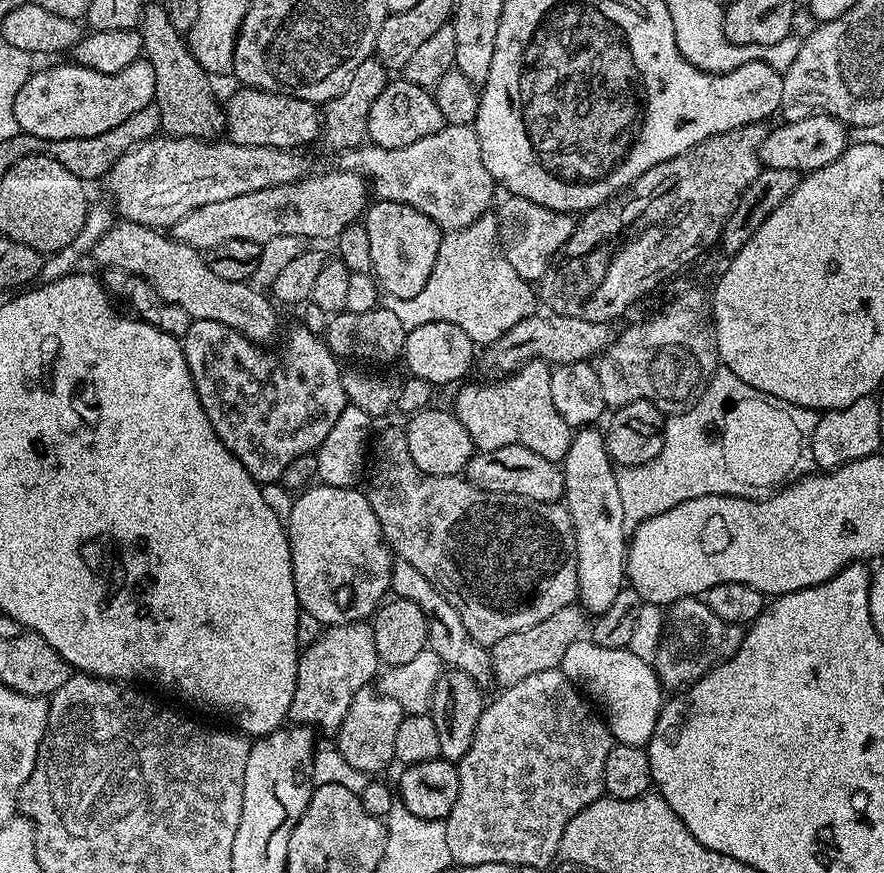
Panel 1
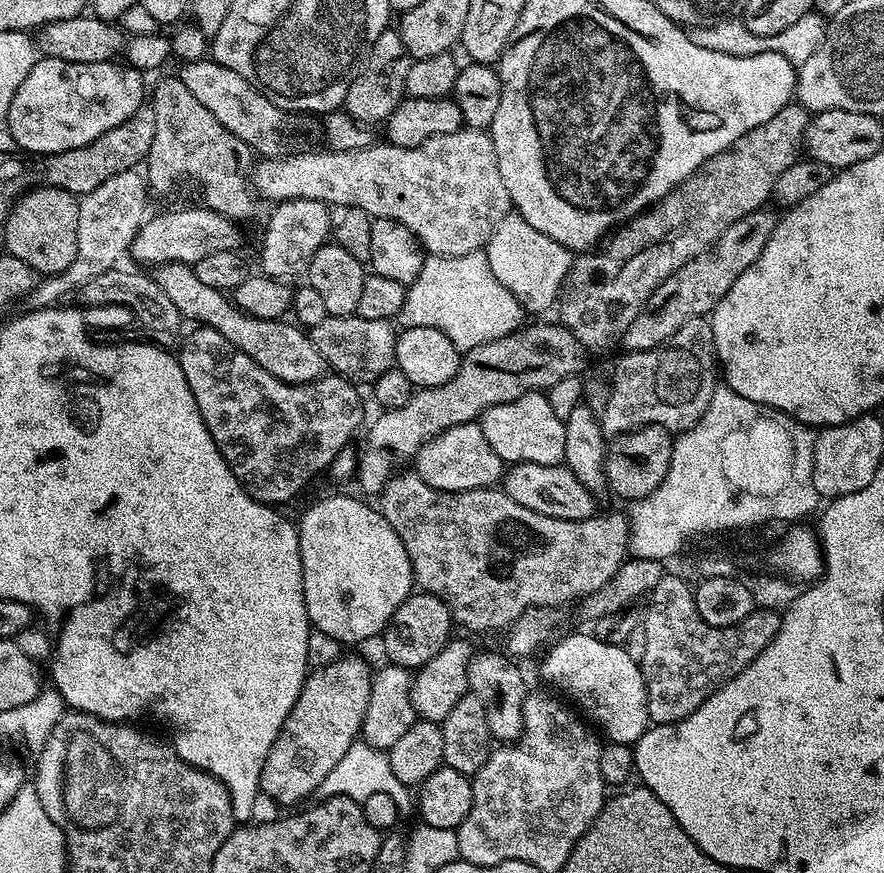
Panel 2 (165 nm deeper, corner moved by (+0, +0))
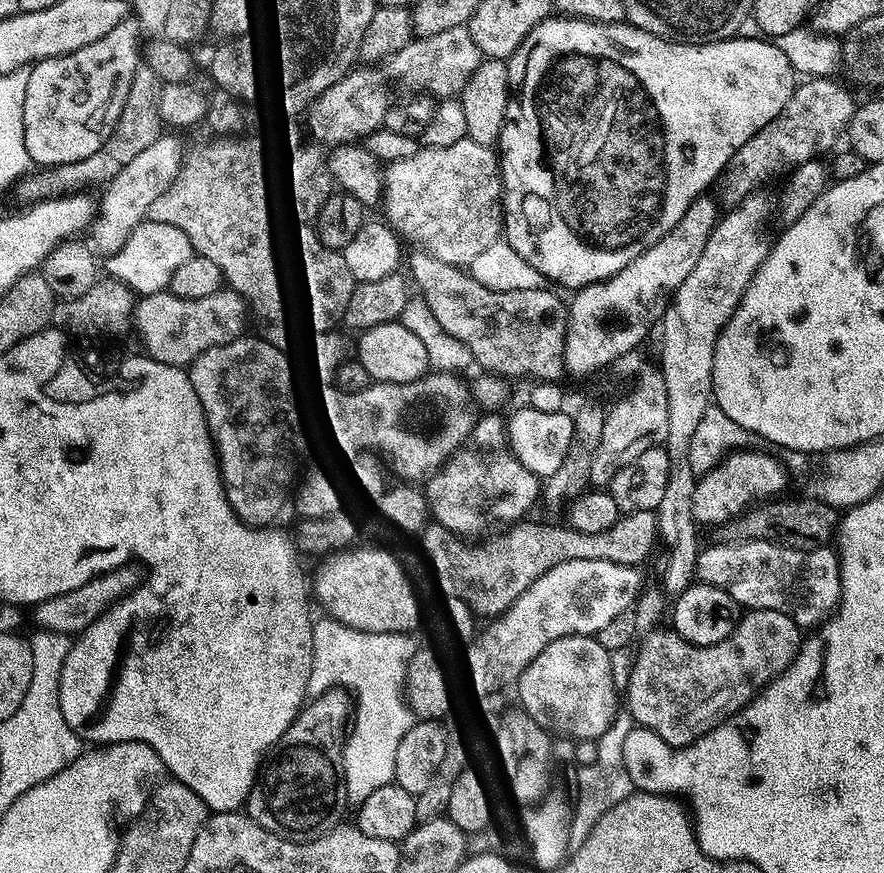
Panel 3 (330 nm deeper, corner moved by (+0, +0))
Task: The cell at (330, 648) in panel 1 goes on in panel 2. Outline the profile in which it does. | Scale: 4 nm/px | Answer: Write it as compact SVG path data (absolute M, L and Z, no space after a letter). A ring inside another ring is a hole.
M341 655L340 659L330 662L326 666L309 671L304 678L304 685L298 694L298 702L290 710L278 738L274 738L274 746L270 746L270 754L264 760L260 775L260 791L265 797L269 796L276 804L303 805L309 795L316 793L318 786L326 782L326 774L342 762L346 750L350 750L352 743L361 735L366 706L370 706L370 690L374 668L371 668L360 656Z

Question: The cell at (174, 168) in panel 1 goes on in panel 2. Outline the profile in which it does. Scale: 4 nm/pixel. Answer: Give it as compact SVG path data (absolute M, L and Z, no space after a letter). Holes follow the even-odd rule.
M465 126L454 134L438 134L422 142L422 146L413 148L377 142L366 150L308 151L301 150L276 159L261 159L252 169L255 191L271 202L317 200L337 209L361 208L377 220L402 222L406 230L420 239L425 253L433 256L461 256L481 251L490 234L494 234L498 222L513 211L506 182L502 182L502 170L498 170L498 154L494 154L492 137L479 128Z

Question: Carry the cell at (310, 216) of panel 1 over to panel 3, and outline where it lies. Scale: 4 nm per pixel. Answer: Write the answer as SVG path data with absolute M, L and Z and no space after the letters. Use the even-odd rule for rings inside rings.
M146 218L131 232L122 250L109 257L106 264L115 279L122 281L133 293L141 296L165 291L171 285L174 270L187 257L187 245L176 226Z

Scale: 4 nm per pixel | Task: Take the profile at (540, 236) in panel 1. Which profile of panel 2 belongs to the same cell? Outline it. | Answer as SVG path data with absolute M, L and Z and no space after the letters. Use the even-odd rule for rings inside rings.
M510 214L498 222L494 234L490 234L486 245L490 270L494 270L494 278L514 294L525 313L544 312L557 303L560 287L572 268L573 253L566 246L554 242L554 238L546 238L542 230L534 230L526 218L518 214Z

